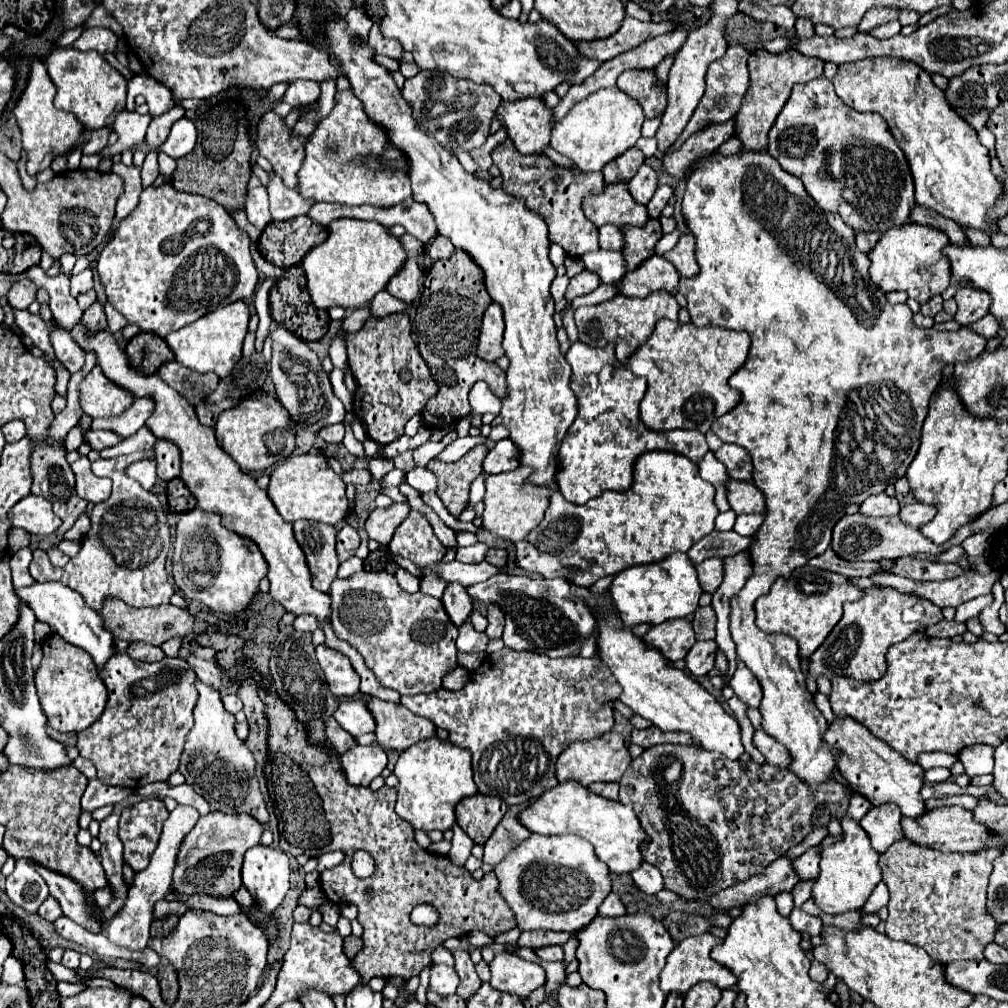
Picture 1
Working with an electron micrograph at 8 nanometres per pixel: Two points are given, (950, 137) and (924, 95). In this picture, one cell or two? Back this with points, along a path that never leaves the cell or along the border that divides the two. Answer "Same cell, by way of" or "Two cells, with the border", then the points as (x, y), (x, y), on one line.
Same cell, by way of (943, 126), (930, 100)

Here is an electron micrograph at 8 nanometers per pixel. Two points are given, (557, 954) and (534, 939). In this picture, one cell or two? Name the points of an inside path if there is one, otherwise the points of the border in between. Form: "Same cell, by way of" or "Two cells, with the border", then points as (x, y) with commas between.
Two cells, with the border (536, 951), (539, 948), (544, 948), (545, 946), (562, 946)

